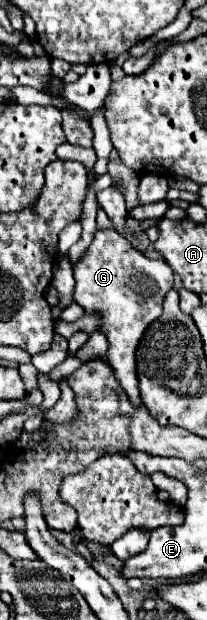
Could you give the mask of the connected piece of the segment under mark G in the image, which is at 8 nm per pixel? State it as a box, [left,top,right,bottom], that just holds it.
[73,228,173,402]

